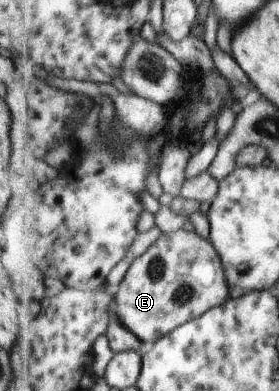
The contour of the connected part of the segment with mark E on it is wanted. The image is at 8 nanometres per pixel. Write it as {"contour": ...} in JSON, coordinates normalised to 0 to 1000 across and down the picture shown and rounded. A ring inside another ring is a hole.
{"contour":[[[659,583],[584,601],[491,662],[409,752],[434,826],[530,887],[832,762],[806,678],[763,616]]]}

